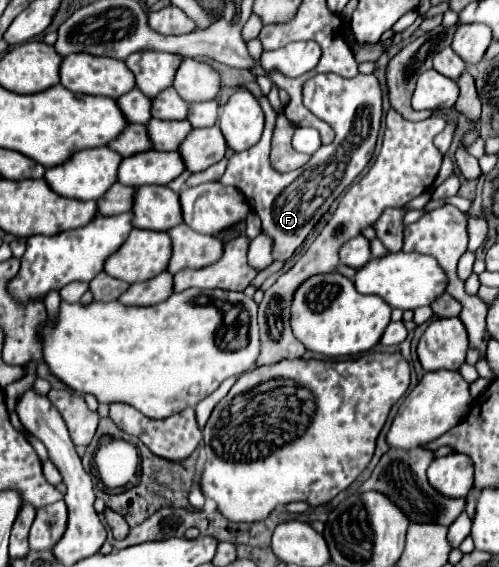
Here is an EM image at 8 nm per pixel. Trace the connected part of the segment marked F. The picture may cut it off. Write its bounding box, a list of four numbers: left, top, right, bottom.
[220,74,382,262]

